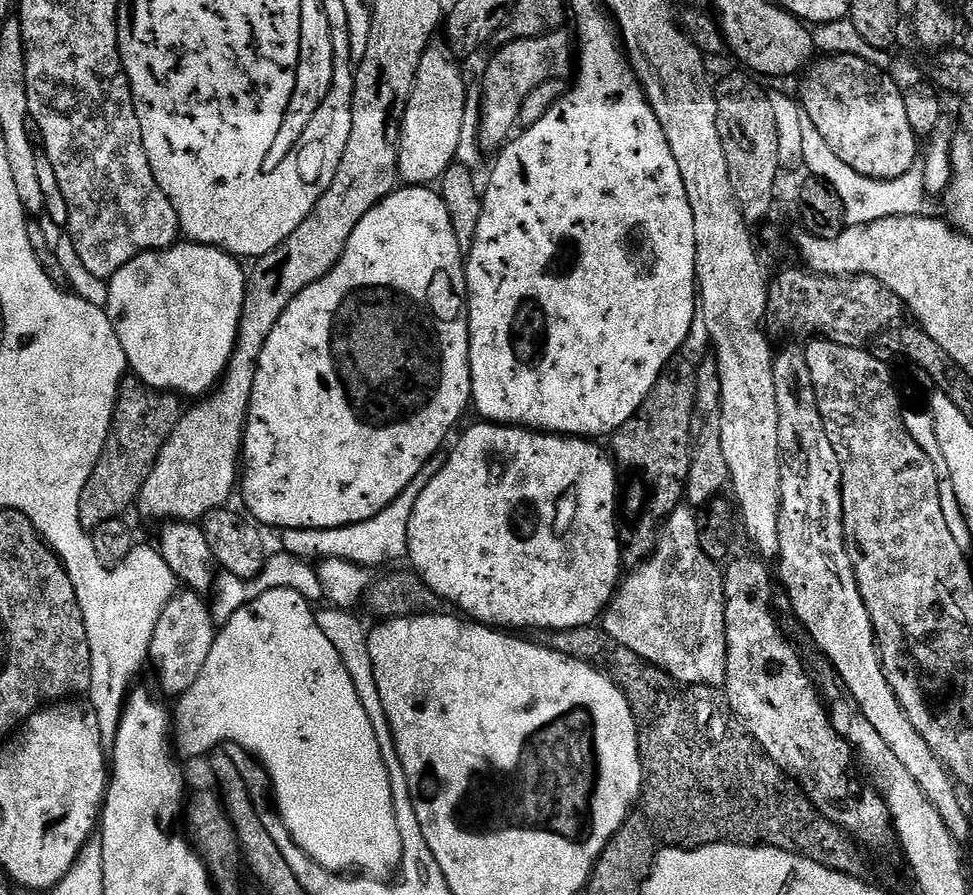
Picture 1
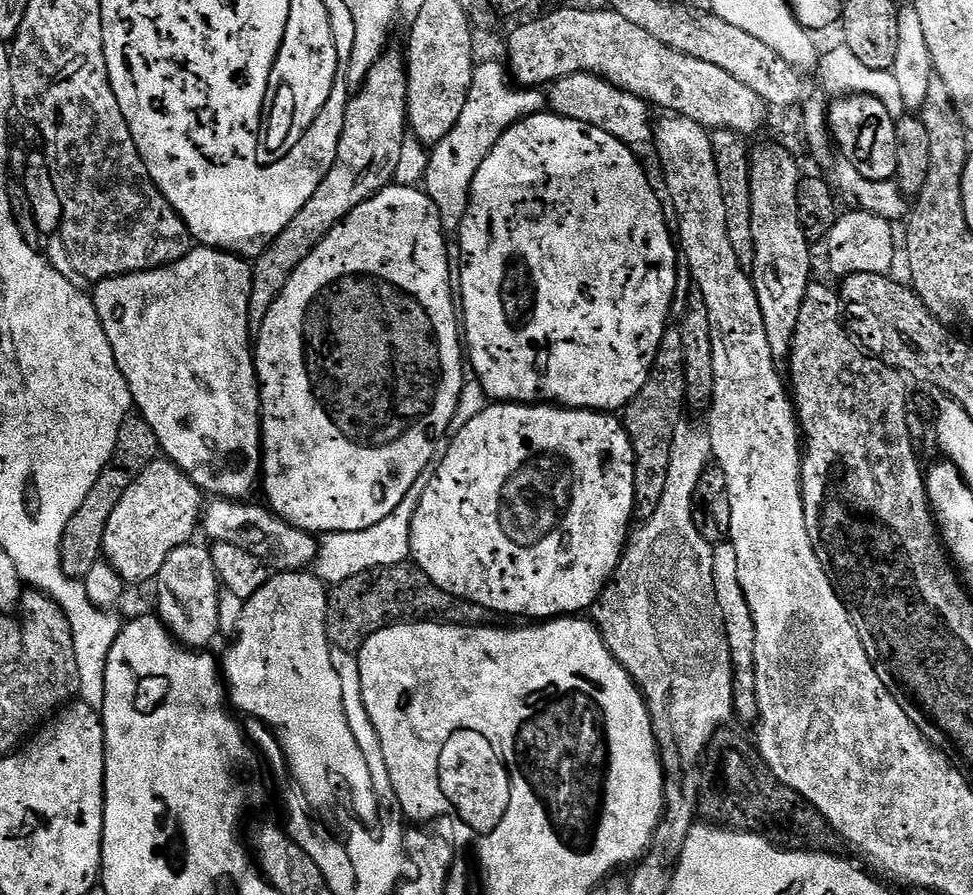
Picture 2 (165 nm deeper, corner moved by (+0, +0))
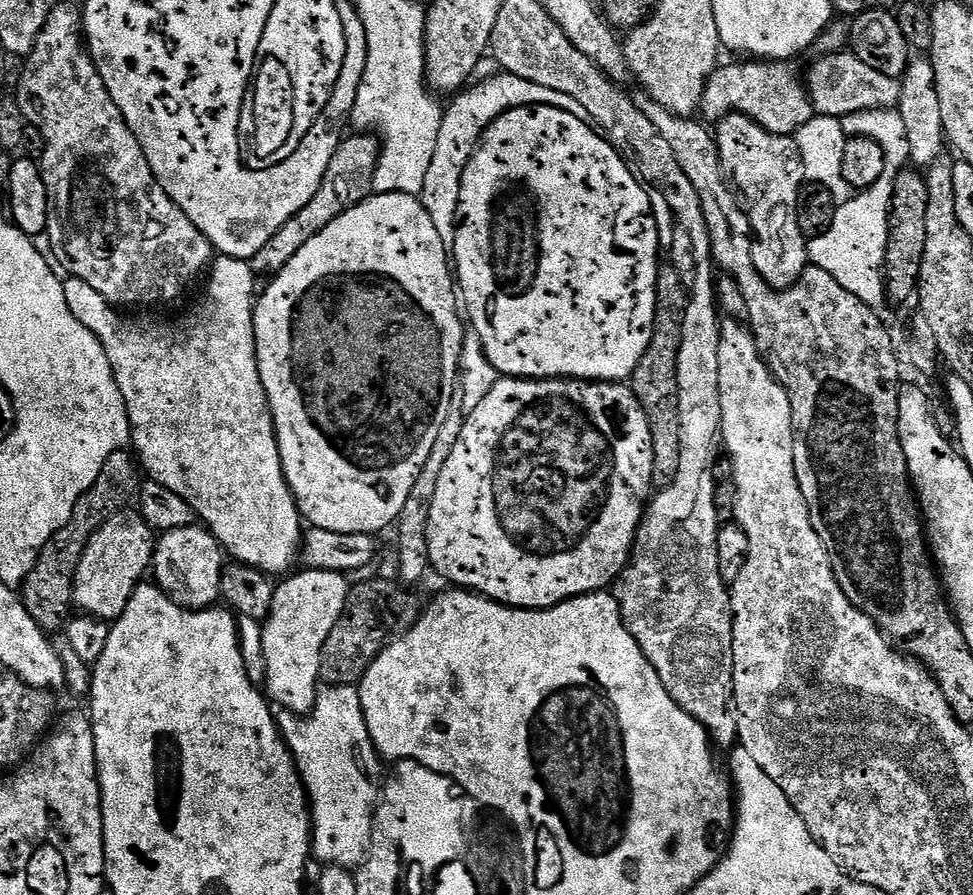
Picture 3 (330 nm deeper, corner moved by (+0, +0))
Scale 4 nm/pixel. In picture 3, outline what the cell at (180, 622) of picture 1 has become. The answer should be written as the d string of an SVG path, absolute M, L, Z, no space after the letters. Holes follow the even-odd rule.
M203 526L175 528L155 541L150 561L155 583L178 606L199 610L211 608L221 599L220 579L226 567L226 553Z

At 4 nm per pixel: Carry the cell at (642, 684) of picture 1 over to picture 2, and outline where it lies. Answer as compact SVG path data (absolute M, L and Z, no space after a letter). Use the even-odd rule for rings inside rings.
M412 562L382 566L347 578L329 591L326 610L329 641L353 654L359 653L366 638L395 624L453 624L482 628L495 625L497 620L498 614L494 610L486 610L486 606L478 606L478 602L458 598L458 594L434 586L428 575Z

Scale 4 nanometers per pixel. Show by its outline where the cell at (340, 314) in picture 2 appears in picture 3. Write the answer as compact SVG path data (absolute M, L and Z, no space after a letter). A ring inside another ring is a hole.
M376 192L369 195L367 200L361 204L353 204L344 209L340 216L333 218L320 233L314 234L312 238L292 258L283 269L271 277L268 289L259 293L256 302L256 311L252 313L254 322L254 338L256 339L256 361L258 362L258 374L264 387L264 393L268 399L268 408L272 412L272 424L276 427L276 445L280 451L280 464L284 467L284 480L288 483L288 489L292 492L292 498L300 509L301 517L311 527L321 528L322 530L334 530L338 534L358 534L366 532L371 534L380 534L383 528L390 529L397 523L400 515L403 514L403 508L406 506L407 499L410 498L410 492L414 490L415 482L420 474L420 469L425 466L434 448L436 439L440 432L438 427L438 416L436 420L436 407L440 404L440 395L444 392L444 360L440 357L440 343L444 339L452 340L456 336L456 331L460 328L460 320L456 317L456 308L458 312L458 296L454 291L454 272L450 267L450 252L446 247L446 240L440 237L440 232L436 229L436 224L432 221L433 213L429 211L423 199L402 194L401 192Z

